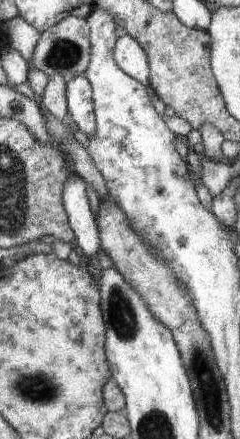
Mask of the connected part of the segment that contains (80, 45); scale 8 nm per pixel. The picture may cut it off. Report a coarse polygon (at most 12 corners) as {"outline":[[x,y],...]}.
{"outline":[[67,16],[43,30],[28,73],[83,75],[91,58],[88,20]]}

